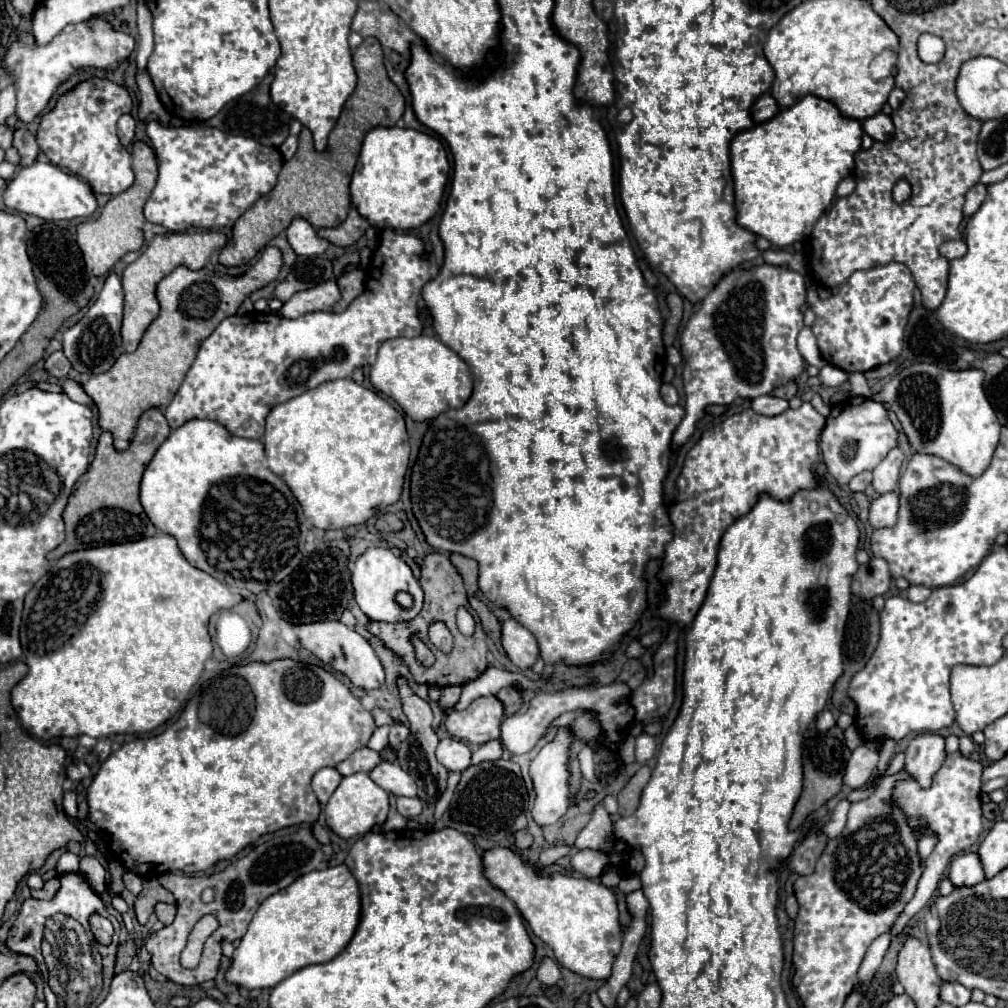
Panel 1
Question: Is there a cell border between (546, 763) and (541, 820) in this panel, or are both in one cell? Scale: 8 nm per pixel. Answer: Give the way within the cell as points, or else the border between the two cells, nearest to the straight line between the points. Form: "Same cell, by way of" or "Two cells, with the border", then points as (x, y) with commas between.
Same cell, by way of (543, 791)

